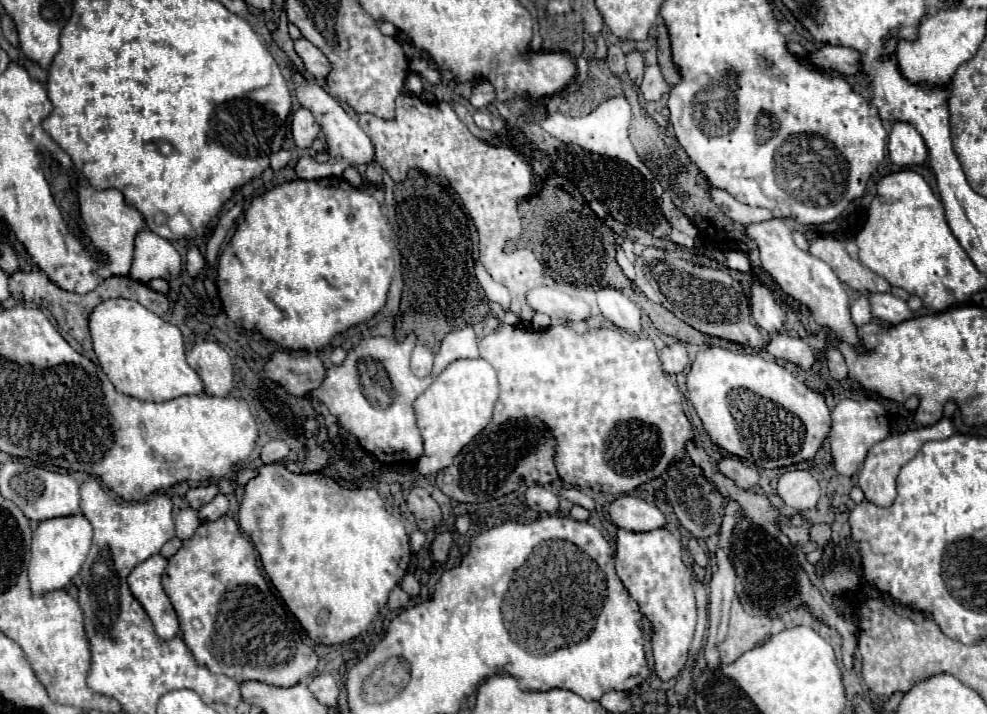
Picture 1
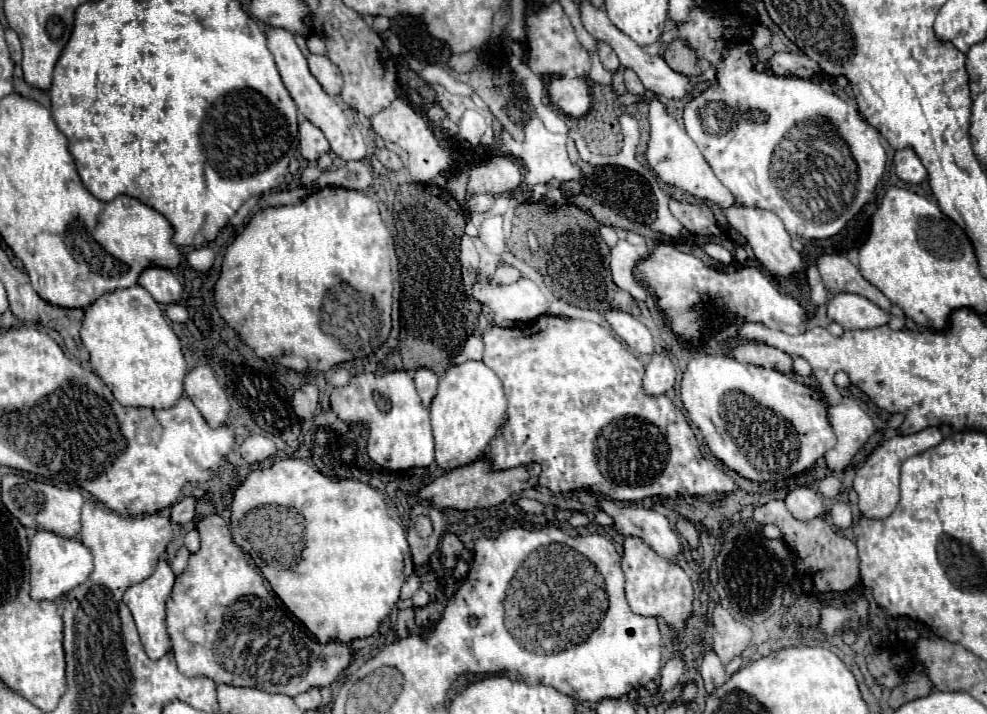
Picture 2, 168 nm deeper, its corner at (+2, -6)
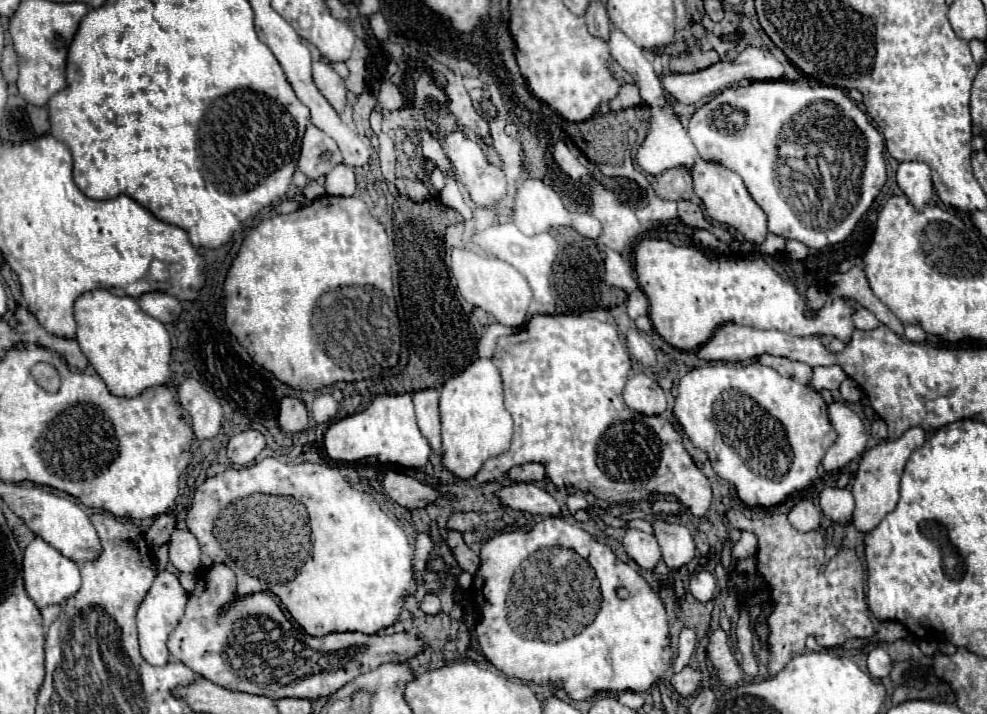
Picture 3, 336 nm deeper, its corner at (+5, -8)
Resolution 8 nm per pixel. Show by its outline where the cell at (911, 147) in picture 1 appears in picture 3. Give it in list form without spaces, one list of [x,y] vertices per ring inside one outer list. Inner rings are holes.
[[[902,162],[896,172],[900,190],[912,200],[912,204],[922,210],[932,200],[932,180],[930,168],[922,162]]]

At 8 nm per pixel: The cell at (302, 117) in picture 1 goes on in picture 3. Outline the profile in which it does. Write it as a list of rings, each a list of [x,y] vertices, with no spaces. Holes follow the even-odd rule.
[[[308,124],[306,134],[302,138],[298,168],[310,180],[316,180],[328,174],[340,162],[342,162],[342,154],[336,142],[328,134],[324,134],[320,128],[316,128],[314,124]]]

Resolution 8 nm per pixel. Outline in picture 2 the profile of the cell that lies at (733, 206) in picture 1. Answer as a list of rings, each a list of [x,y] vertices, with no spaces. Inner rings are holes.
[[[653,96],[649,100],[649,124],[651,124],[651,136],[647,142],[645,158],[663,182],[677,186],[681,190],[687,190],[689,194],[693,194],[701,200],[715,202],[719,208],[733,204],[733,194],[719,182],[719,178],[713,174],[711,166],[703,158],[703,154],[699,152],[695,142],[687,136],[683,126],[677,122],[677,118],[667,110],[667,106],[657,96]]]

